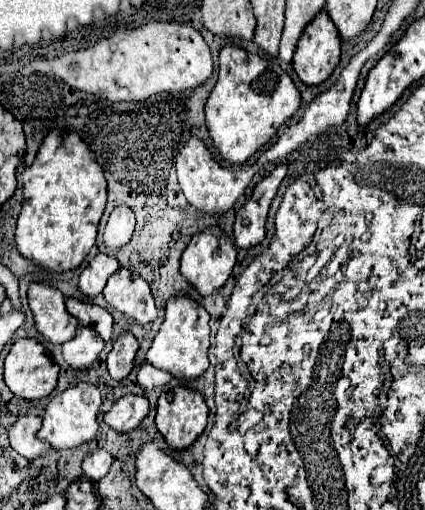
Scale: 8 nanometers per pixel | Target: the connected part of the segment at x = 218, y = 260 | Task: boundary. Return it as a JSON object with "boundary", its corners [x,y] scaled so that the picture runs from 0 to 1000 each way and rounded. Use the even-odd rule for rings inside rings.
{"boundary":[[[487,445],[487,453],[473,453],[468,461],[449,465],[449,476],[435,484],[426,504],[426,535],[478,582],[487,582],[506,575],[539,547],[553,508],[558,508],[558,488],[539,473],[529,453],[515,445]]]}

